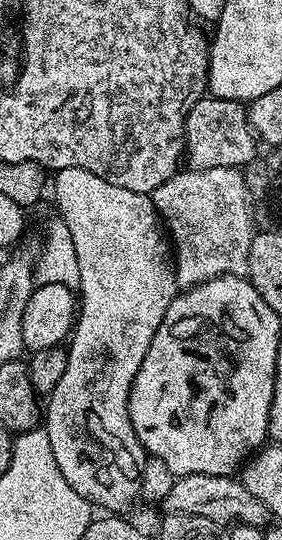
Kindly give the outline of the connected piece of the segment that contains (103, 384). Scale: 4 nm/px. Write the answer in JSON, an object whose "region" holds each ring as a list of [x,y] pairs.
{"region":[[[64,168],[57,171],[52,178],[52,194],[53,190],[56,206],[59,210],[57,210],[58,216],[70,231],[72,242],[75,244],[76,263],[80,268],[80,280],[77,287],[80,291],[80,309],[77,311],[72,337],[69,339],[66,350],[68,368],[64,372],[64,376],[60,376],[56,388],[52,388],[52,392],[44,402],[44,429],[48,432],[48,444],[52,444],[52,456],[56,456],[56,468],[60,468],[60,472],[64,472],[64,480],[68,480],[68,484],[72,484],[72,488],[76,488],[76,492],[80,492],[82,498],[88,499],[91,507],[103,506],[106,509],[103,511],[110,512],[113,511],[110,510],[113,506],[132,505],[134,498],[136,502],[140,495],[142,465],[146,463],[148,455],[143,450],[140,440],[132,428],[130,409],[128,408],[130,389],[134,383],[136,372],[140,372],[140,364],[144,364],[144,356],[148,356],[148,344],[152,344],[152,336],[156,336],[156,328],[160,328],[160,324],[164,320],[164,312],[168,312],[172,300],[178,297],[180,287],[178,277],[174,274],[172,243],[158,216],[154,201],[149,195],[131,192],[126,188],[120,188],[119,185],[110,184],[100,176],[96,176],[95,173],[82,168]]]}

